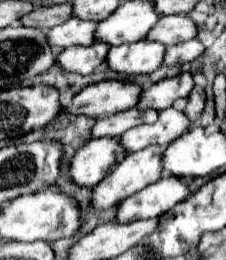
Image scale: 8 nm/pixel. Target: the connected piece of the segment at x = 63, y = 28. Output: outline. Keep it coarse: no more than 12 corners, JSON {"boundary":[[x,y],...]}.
{"boundary":[[68,19],[46,31],[54,49],[92,45],[98,23]]}

